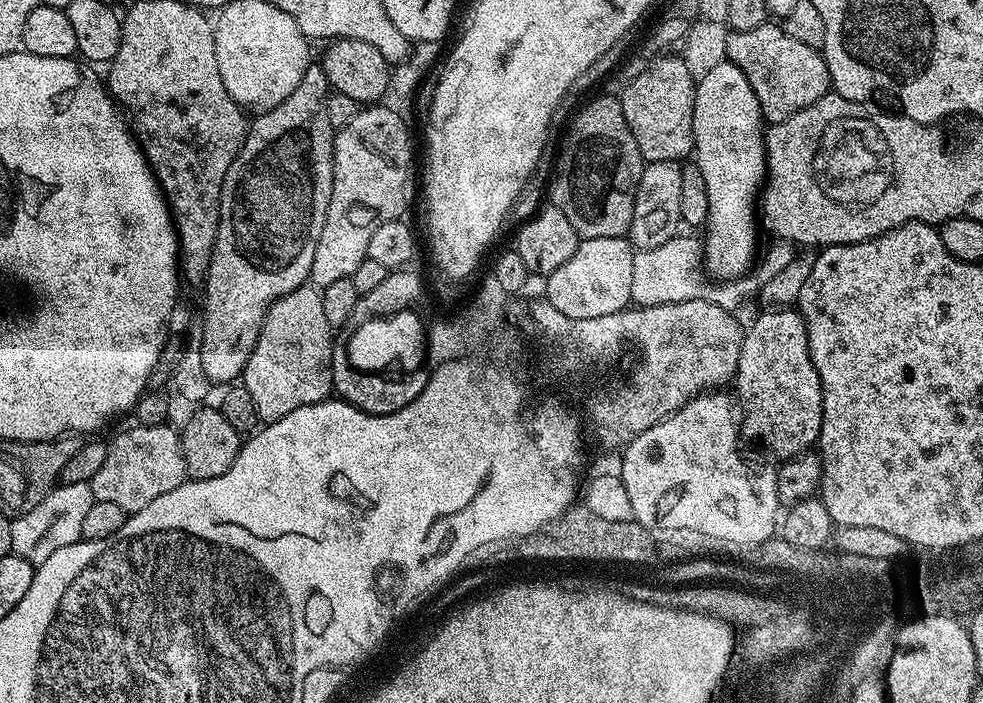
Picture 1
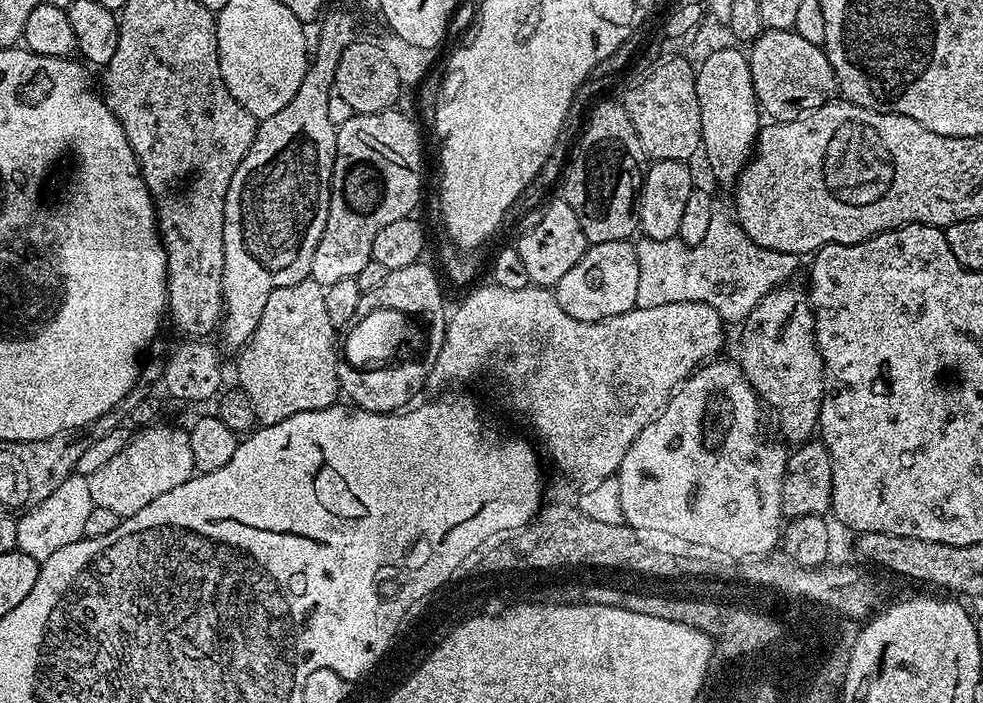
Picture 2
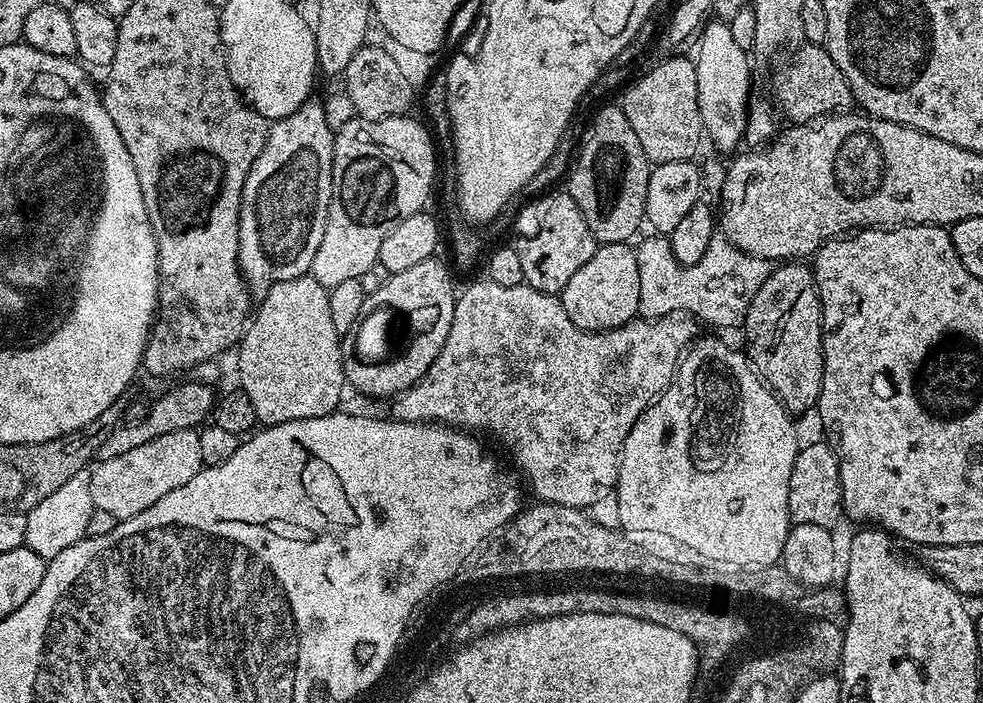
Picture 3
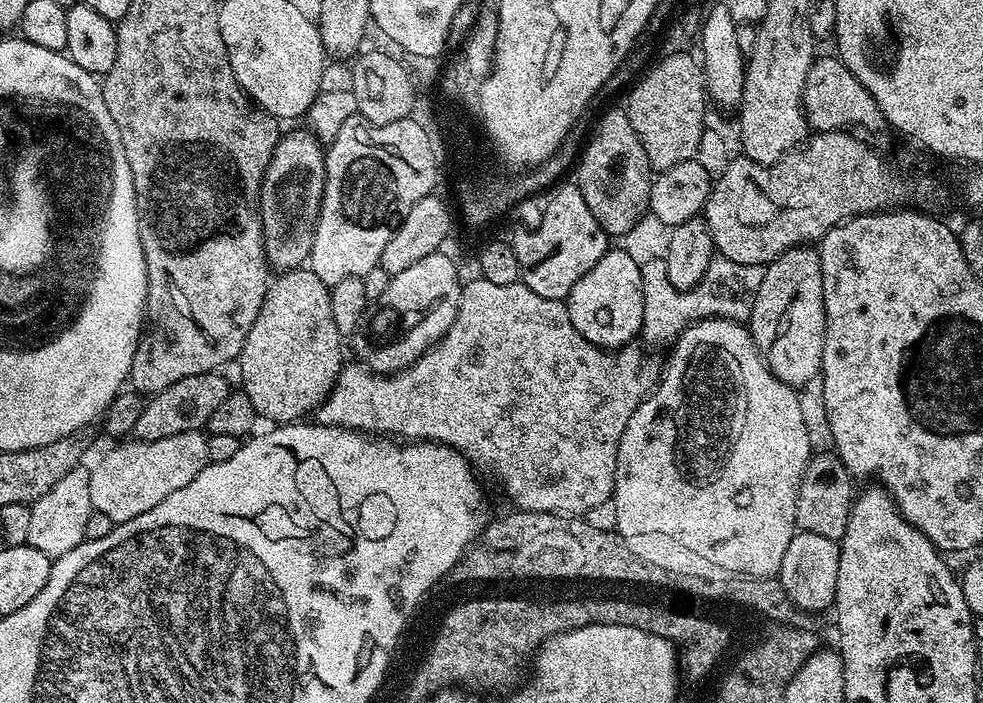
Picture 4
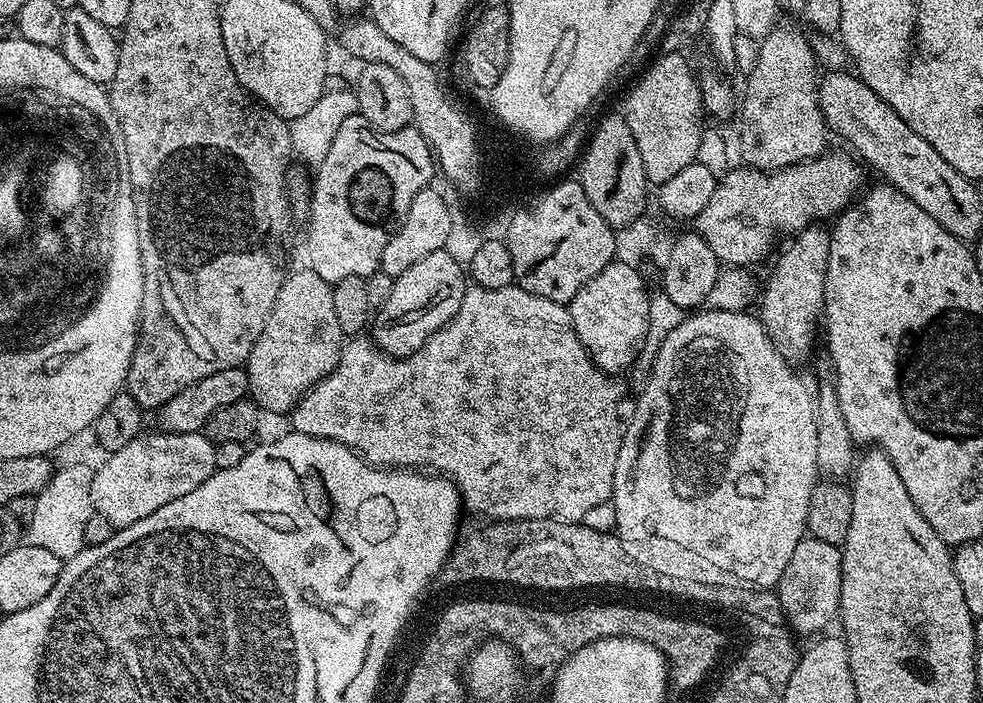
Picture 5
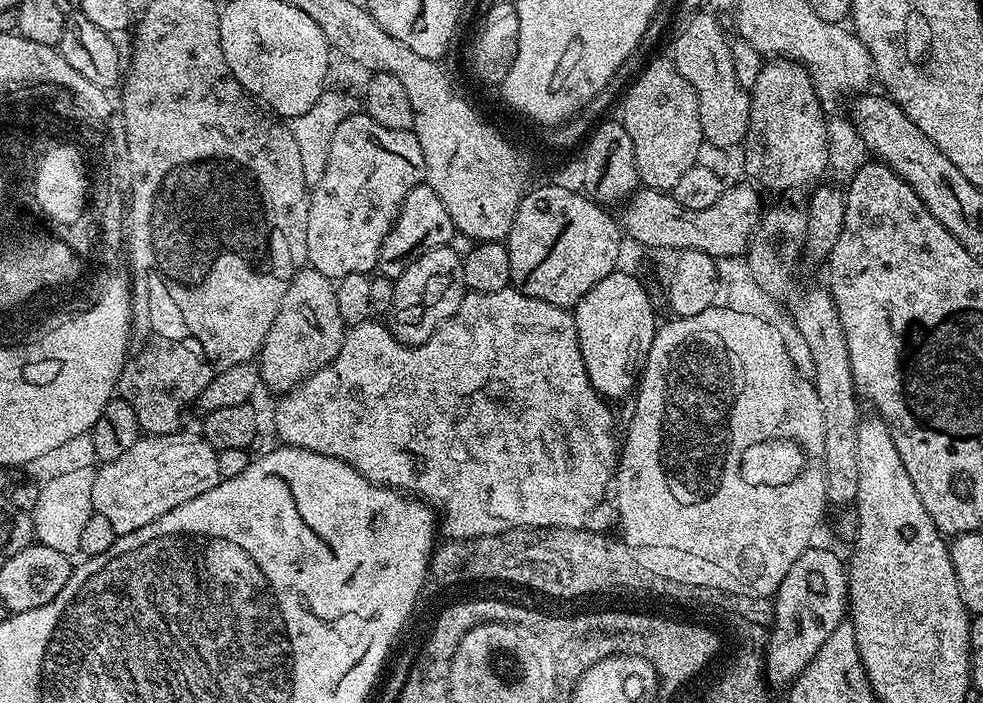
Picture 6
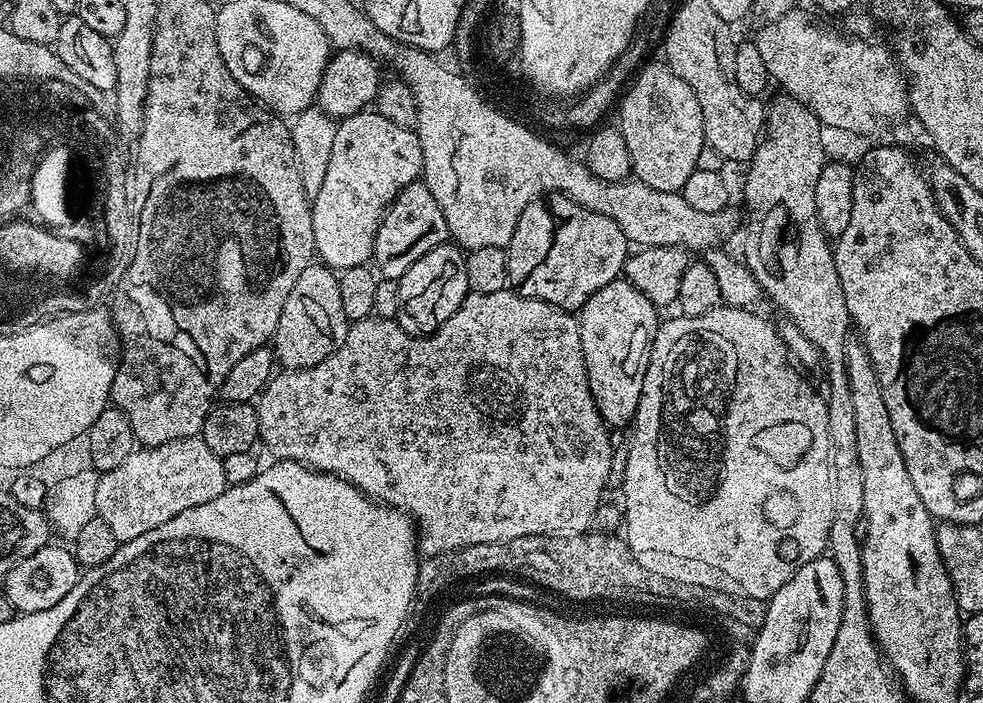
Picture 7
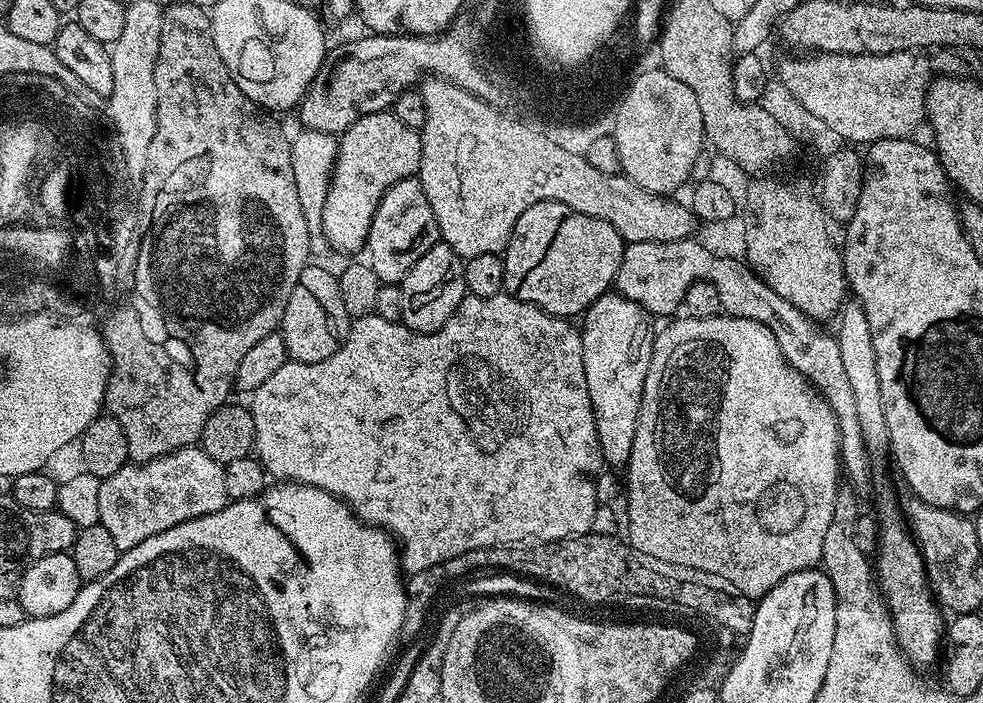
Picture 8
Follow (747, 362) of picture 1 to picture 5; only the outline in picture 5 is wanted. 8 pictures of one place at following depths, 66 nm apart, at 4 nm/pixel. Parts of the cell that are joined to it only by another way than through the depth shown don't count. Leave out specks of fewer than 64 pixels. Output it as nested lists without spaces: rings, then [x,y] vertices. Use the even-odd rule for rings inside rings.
[[[813,226],[811,228],[803,228],[800,232],[795,233],[791,237],[792,240],[788,244],[788,249],[785,250],[784,253],[781,254],[780,258],[777,260],[776,265],[772,268],[772,273],[768,276],[768,281],[764,284],[764,293],[762,291],[758,296],[758,304],[760,300],[760,312],[758,311],[758,319],[761,324],[764,325],[764,329],[766,330],[766,334],[772,339],[774,342],[774,346],[779,350],[781,355],[784,356],[784,359],[789,362],[797,362],[796,360],[800,360],[804,355],[807,354],[808,351],[812,348],[812,339],[816,336],[816,324],[818,328],[818,321],[821,319],[823,310],[824,310],[824,291],[826,290],[826,262],[828,261],[828,255],[830,254],[830,238],[832,237],[831,231],[827,227],[824,226]]]

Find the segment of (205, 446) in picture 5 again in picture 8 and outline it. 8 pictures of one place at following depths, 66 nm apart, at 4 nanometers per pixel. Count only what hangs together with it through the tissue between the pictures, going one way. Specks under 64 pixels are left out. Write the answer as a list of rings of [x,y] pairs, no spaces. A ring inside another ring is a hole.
[[[199,446],[179,448],[176,452],[159,456],[145,464],[128,462],[117,473],[101,479],[98,490],[99,523],[106,526],[120,553],[138,546],[138,542],[146,542],[146,538],[154,538],[154,534],[162,534],[162,530],[170,530],[172,526],[199,516],[214,514],[227,503],[229,498],[226,494],[224,465],[214,462],[214,458],[210,458],[210,454],[206,454]]]

